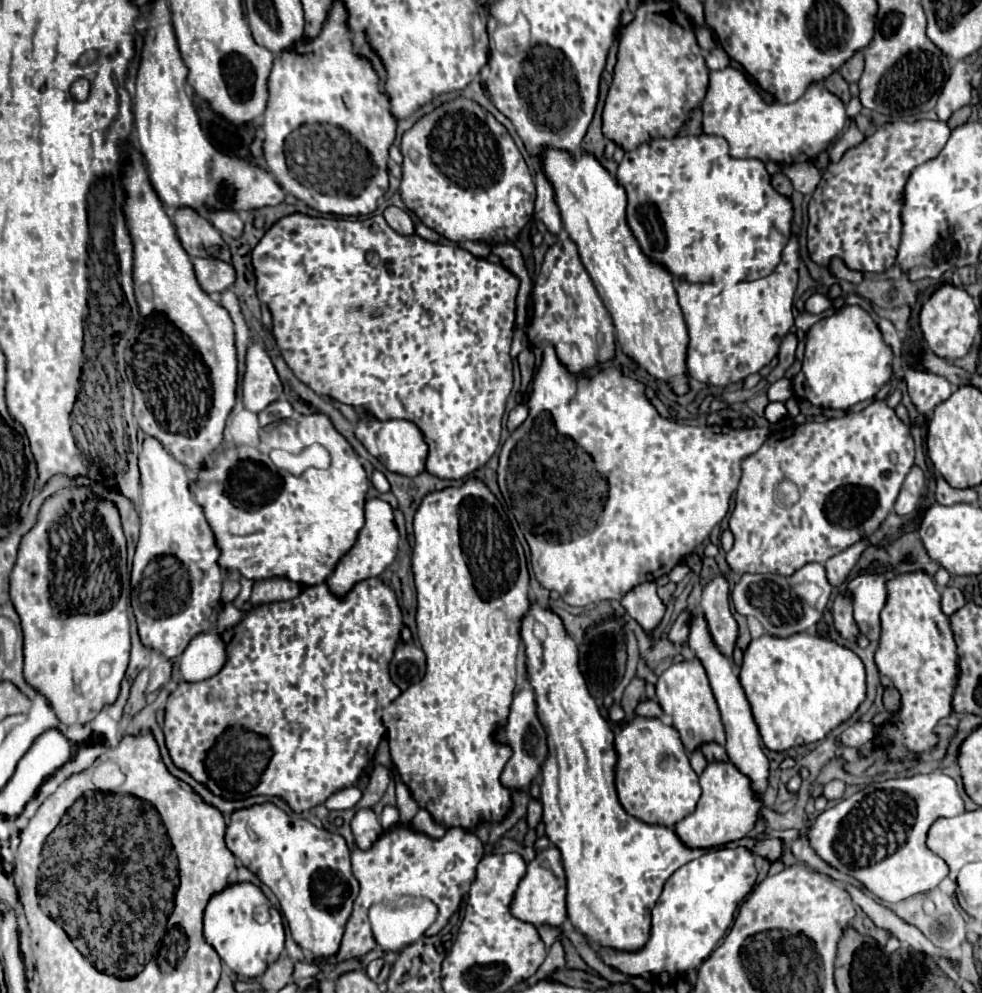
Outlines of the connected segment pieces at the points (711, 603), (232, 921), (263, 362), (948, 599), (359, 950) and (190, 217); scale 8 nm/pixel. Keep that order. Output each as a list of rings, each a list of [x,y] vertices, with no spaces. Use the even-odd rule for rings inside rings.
[[[722,575],[704,587],[700,607],[714,645],[722,655],[732,659],[738,641],[738,625],[730,611],[730,589]]]
[[[234,883],[208,901],[204,911],[204,937],[216,949],[220,959],[240,977],[260,977],[284,953],[282,915],[272,907],[272,919],[266,925],[254,921],[254,907],[268,905],[268,897],[254,883]]]
[[[252,343],[248,349],[242,391],[244,391],[244,407],[252,413],[264,411],[284,391],[270,357],[258,343]]]
[[[946,587],[944,589],[944,593],[942,593],[942,611],[946,615],[952,615],[954,611],[958,611],[964,605],[966,605],[966,599],[964,599],[964,595],[958,587]]]
[[[394,825],[386,833],[378,837],[378,841],[368,849],[354,849],[352,853],[352,871],[360,883],[360,893],[354,901],[354,911],[346,923],[346,933],[336,957],[330,957],[328,963],[338,963],[350,957],[366,955],[376,947],[372,937],[368,909],[372,903],[388,903],[396,901],[402,895],[410,897],[426,897],[438,907],[438,917],[434,925],[426,931],[426,935],[436,935],[450,919],[450,915],[460,907],[462,897],[468,893],[476,865],[484,855],[482,841],[464,829],[448,829],[442,839],[430,839],[414,831],[410,825]]]
[[[176,209],[174,225],[184,251],[190,257],[214,257],[230,259],[228,243],[222,239],[220,231],[194,209]]]

